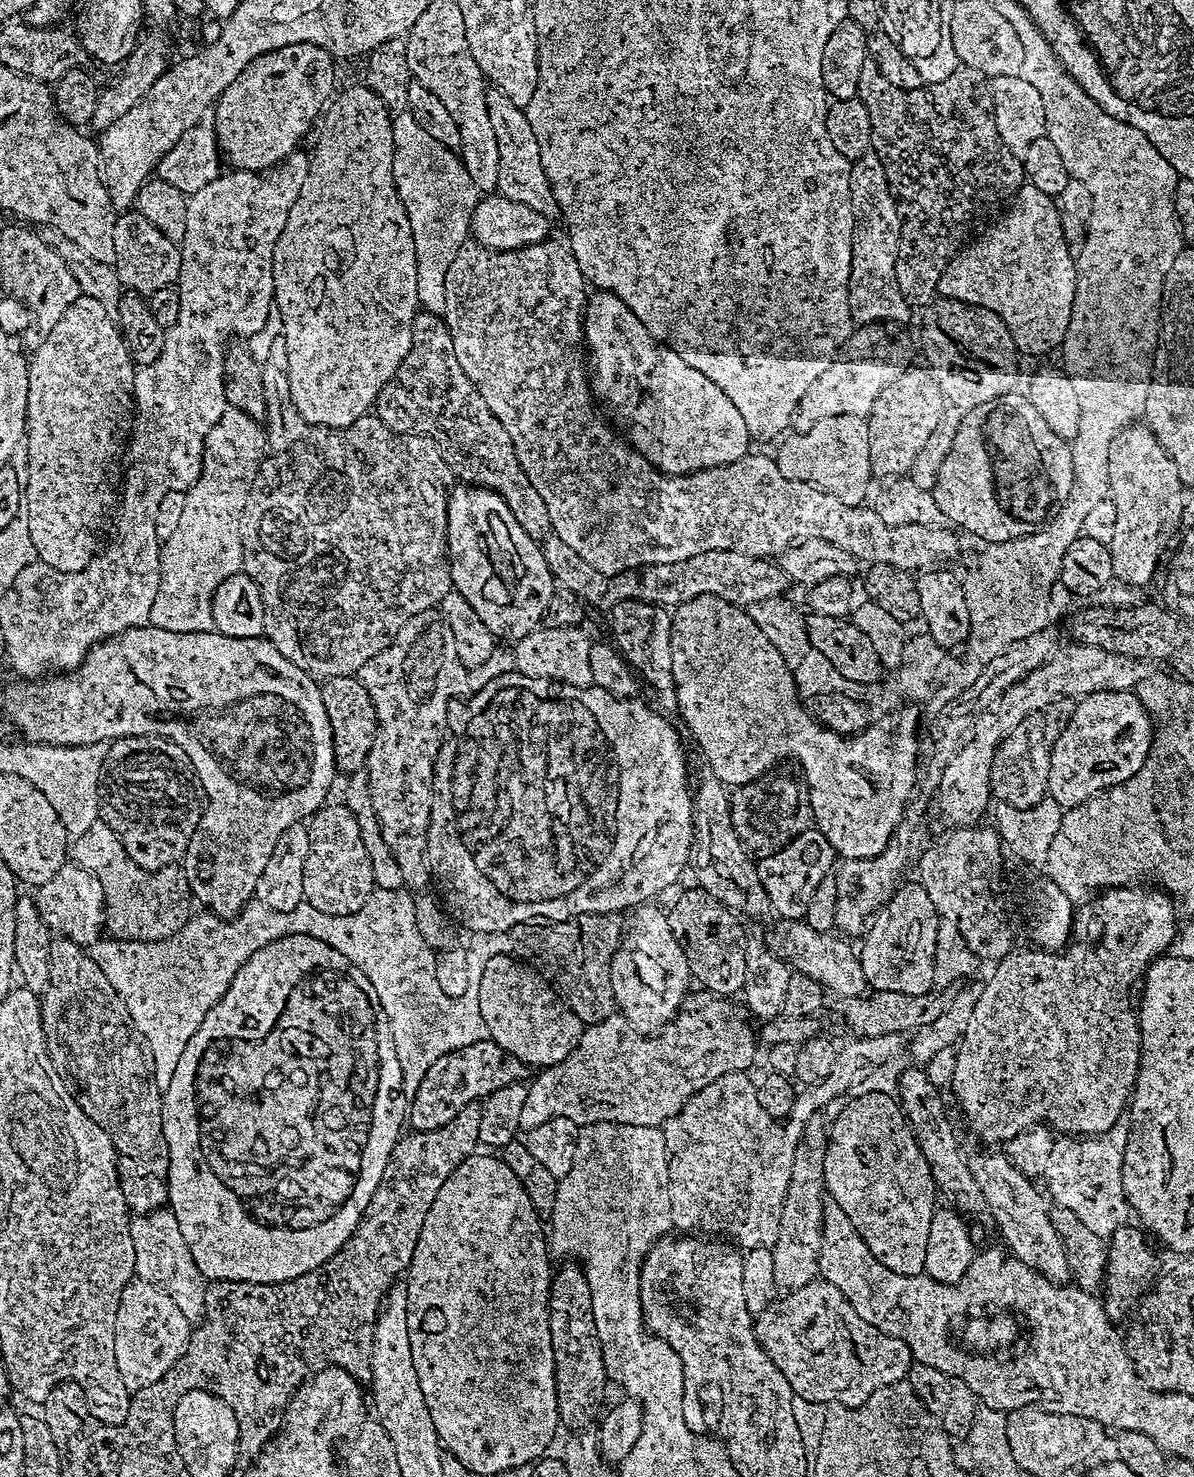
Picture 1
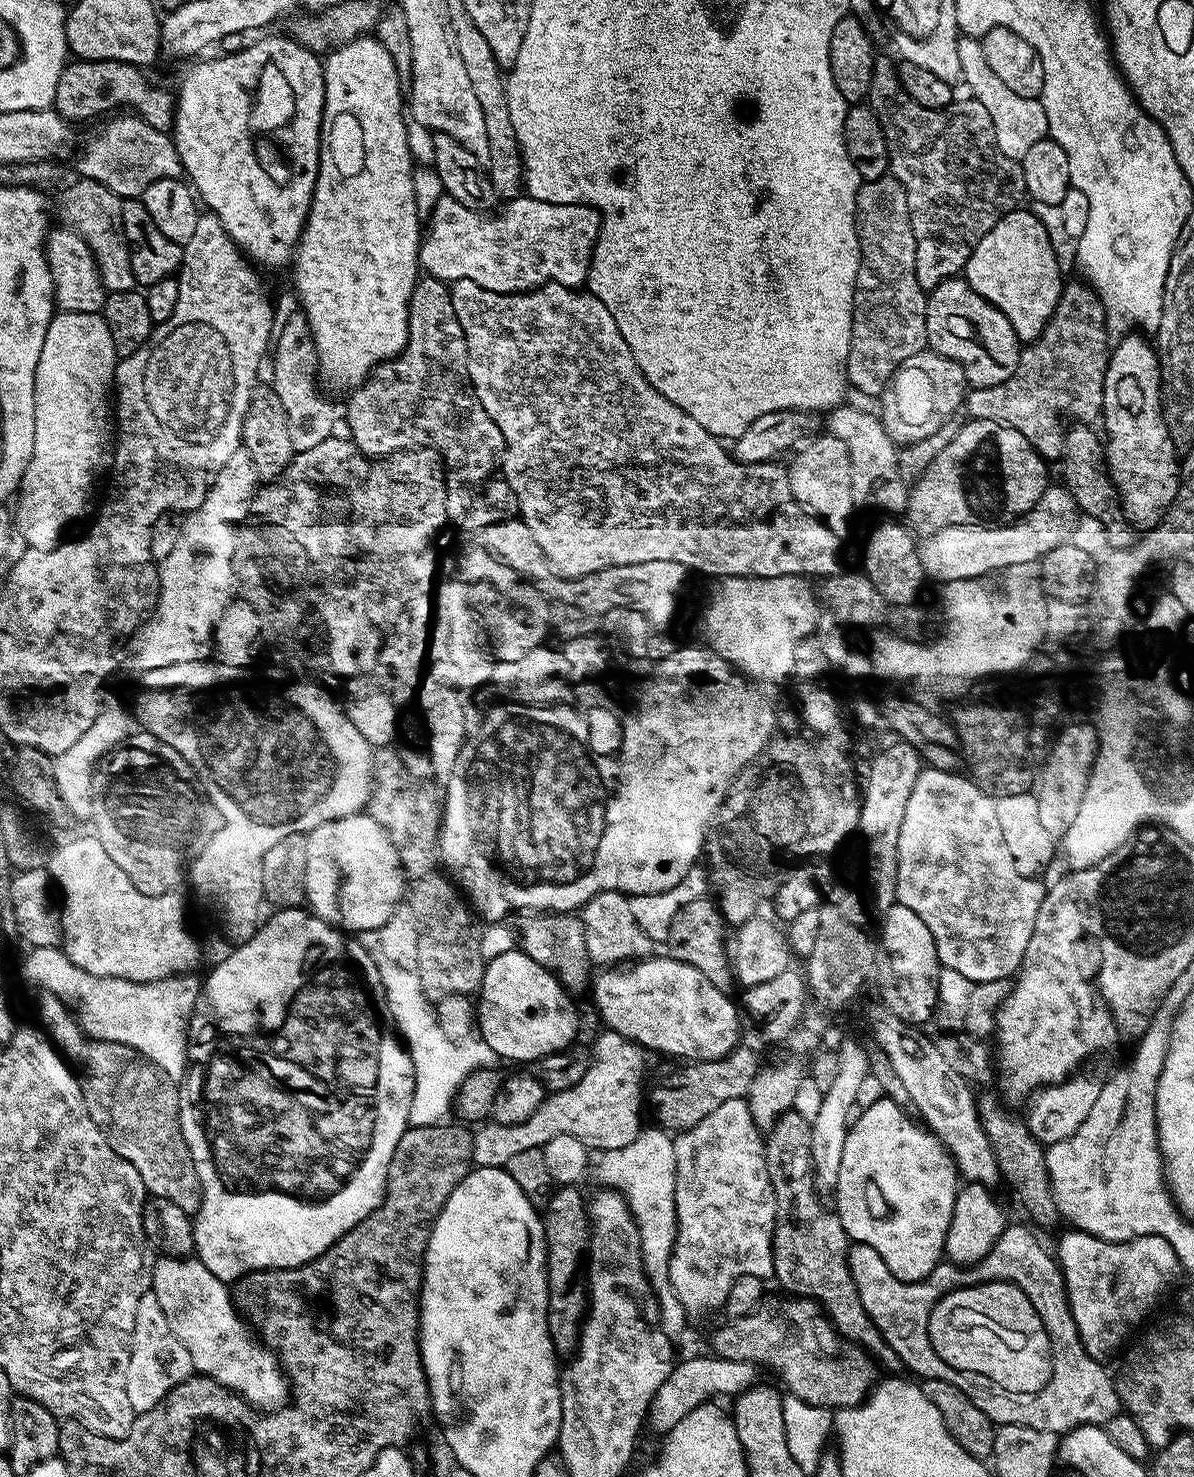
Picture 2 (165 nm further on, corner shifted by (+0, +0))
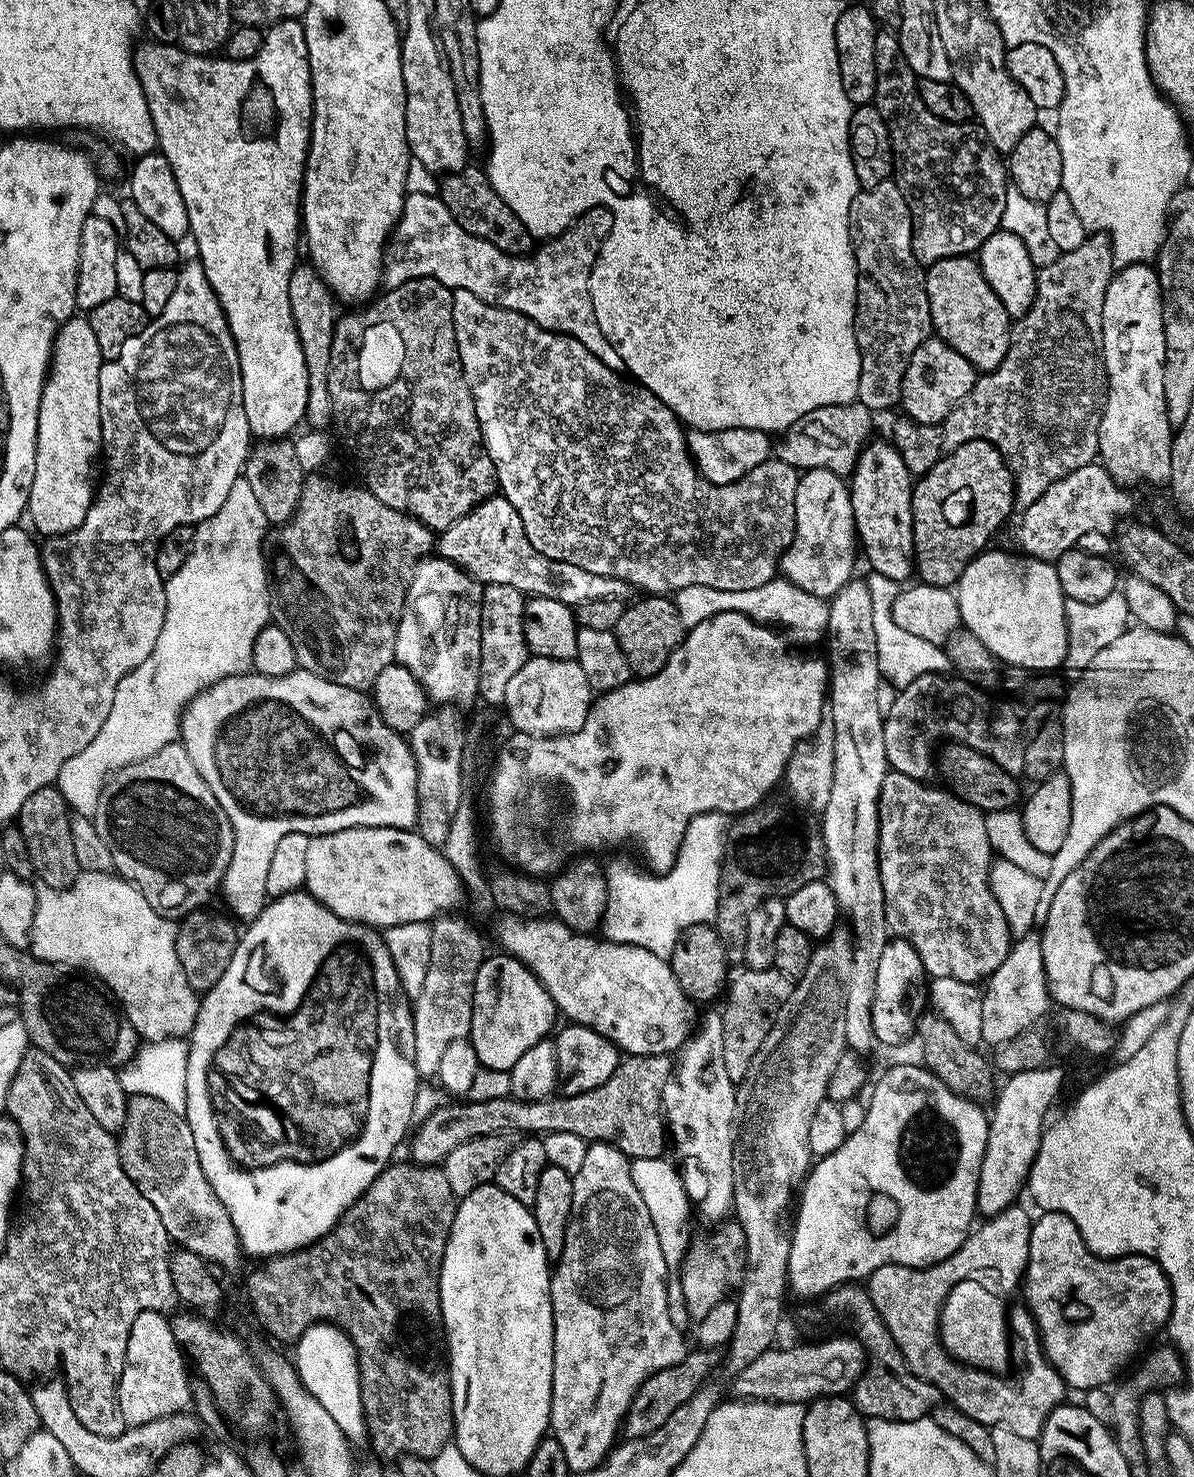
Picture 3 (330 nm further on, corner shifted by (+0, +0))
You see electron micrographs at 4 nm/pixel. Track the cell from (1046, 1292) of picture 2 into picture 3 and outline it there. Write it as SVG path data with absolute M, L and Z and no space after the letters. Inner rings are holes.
M1013 1206L1002 1210L997 1216L985 1219L984 1225L973 1227L968 1233L968 1237L962 1242L962 1246L954 1254L950 1254L942 1262L931 1264L928 1268L911 1268L901 1264L887 1264L878 1266L876 1270L868 1275L866 1287L870 1298L874 1302L874 1310L886 1322L886 1330L898 1342L898 1350L902 1350L904 1361L908 1364L908 1369L914 1374L918 1374L921 1380L930 1382L940 1391L941 1397L948 1404L955 1407L962 1414L969 1415L975 1422L980 1422L987 1426L999 1426L1014 1430L1022 1438L1036 1440L1040 1431L1044 1428L1044 1423L1053 1409L1065 1403L1066 1385L1063 1378L1054 1370L1054 1366L1044 1356L1043 1348L1033 1346L1033 1348L1011 1349L1011 1359L1016 1364L1017 1372L1013 1380L1007 1380L1004 1374L997 1374L995 1371L985 1371L982 1368L974 1368L970 1364L963 1364L957 1361L948 1353L943 1342L940 1340L939 1320L940 1308L944 1300L951 1292L951 1288L956 1283L960 1283L968 1277L975 1277L980 1272L997 1272L1008 1284L1019 1285L1021 1283L1024 1267L1028 1265L1028 1250L1030 1248L1030 1234L1032 1233L1033 1217L1028 1216L1028 1212L1021 1206Z

